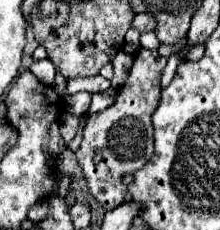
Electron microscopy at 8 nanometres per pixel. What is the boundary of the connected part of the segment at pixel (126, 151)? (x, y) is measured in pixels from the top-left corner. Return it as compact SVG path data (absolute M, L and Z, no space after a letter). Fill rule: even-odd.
M141 48L135 54L135 62L133 62L127 82L119 88L117 102L103 112L91 114L87 120L87 126L83 130L83 142L75 154L85 174L91 196L105 210L111 210L123 204L127 186L121 182L121 178L125 174L135 174L137 170L141 170L153 156L151 114L155 112L159 98L161 98L161 72L165 64L167 64L167 58L163 58L157 50ZM95 152L101 152L99 164L95 164L93 160Z

